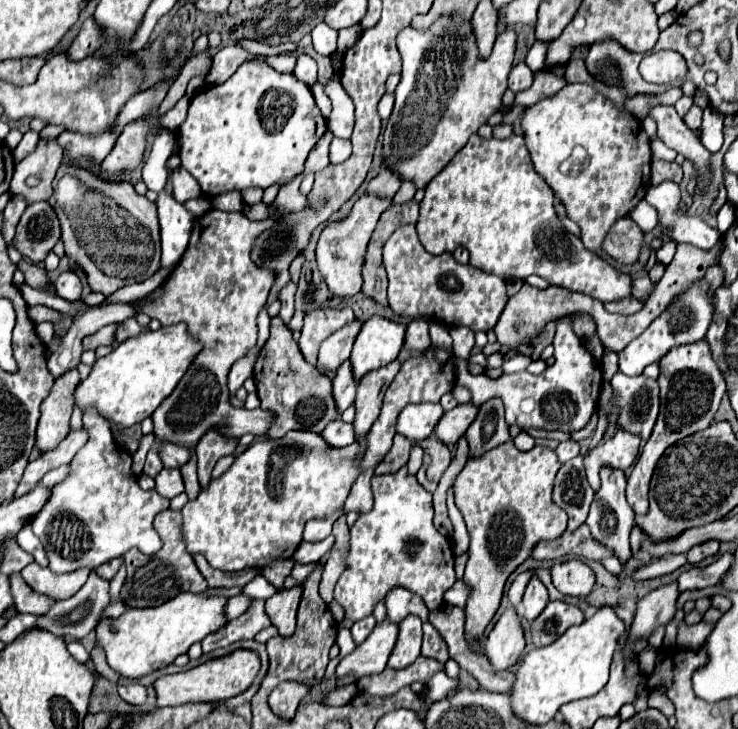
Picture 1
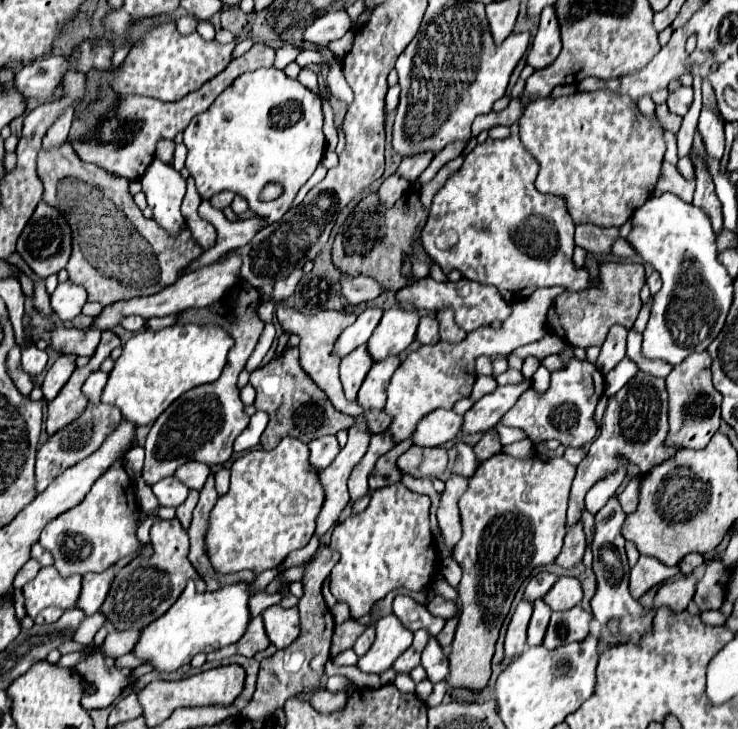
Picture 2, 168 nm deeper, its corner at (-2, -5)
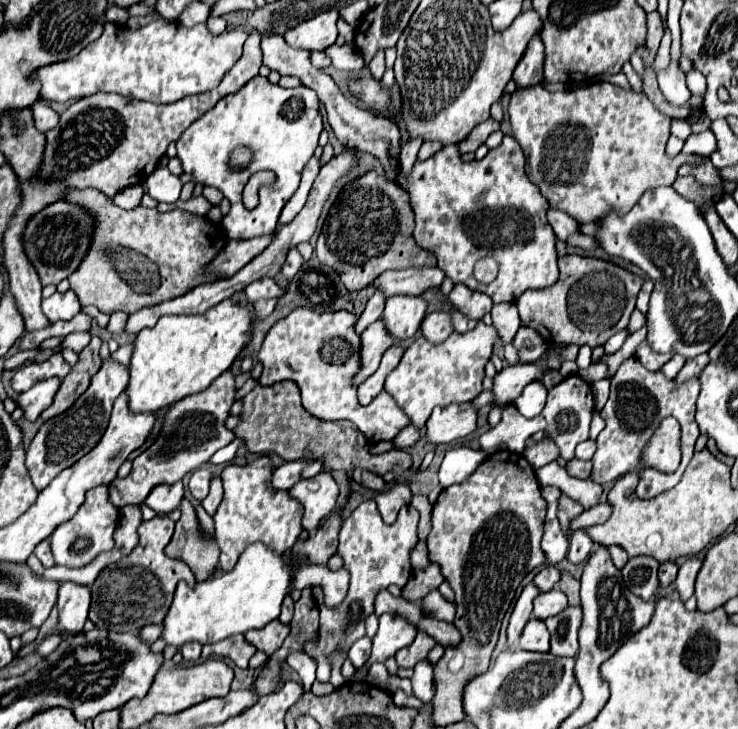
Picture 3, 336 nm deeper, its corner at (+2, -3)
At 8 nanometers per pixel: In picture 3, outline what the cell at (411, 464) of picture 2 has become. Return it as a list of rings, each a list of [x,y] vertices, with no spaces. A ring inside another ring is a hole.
[[[278,381],[274,385],[256,385],[244,397],[244,421],[234,429],[240,437],[244,437],[244,445],[250,453],[276,453],[284,461],[300,459],[306,449],[314,453],[314,459],[324,457],[324,469],[366,469],[376,475],[384,475],[388,471],[402,475],[412,467],[412,457],[404,449],[392,449],[382,455],[370,453],[370,443],[350,421],[318,421],[318,417],[310,417],[300,401],[300,389],[294,381]]]

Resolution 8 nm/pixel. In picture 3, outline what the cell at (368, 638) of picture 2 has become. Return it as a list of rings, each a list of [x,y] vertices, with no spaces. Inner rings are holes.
[[[362,637],[362,639],[358,639],[358,641],[350,647],[348,659],[354,663],[356,669],[366,663],[366,659],[368,659],[368,655],[370,655],[370,647],[372,647],[372,639],[370,639],[370,637]]]

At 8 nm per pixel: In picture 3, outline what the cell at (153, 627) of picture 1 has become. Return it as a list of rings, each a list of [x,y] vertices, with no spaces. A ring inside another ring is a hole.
[[[254,543],[240,555],[232,571],[224,571],[214,579],[200,581],[194,587],[188,587],[186,581],[178,583],[174,601],[170,605],[166,621],[162,623],[164,629],[160,639],[170,647],[182,649],[182,645],[192,641],[198,641],[202,645],[218,643],[226,637],[246,633],[250,629],[260,629],[280,615],[282,599],[286,597],[286,593],[290,593],[292,575],[294,559],[290,561],[290,565],[286,565],[282,561],[282,555],[266,549],[260,543]]]

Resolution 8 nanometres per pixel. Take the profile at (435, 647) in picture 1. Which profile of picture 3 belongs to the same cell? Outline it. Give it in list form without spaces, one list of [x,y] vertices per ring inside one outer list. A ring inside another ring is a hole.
[[[422,659],[414,667],[414,677],[412,677],[412,689],[414,695],[422,703],[430,703],[434,697],[434,667],[428,659]]]

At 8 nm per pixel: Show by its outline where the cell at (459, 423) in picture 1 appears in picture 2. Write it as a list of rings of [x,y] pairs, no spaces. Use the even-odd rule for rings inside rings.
[[[524,379],[518,385],[504,385],[494,389],[494,393],[484,395],[464,415],[462,433],[478,433],[478,431],[484,433],[490,427],[494,427],[528,387],[530,387],[530,379]]]

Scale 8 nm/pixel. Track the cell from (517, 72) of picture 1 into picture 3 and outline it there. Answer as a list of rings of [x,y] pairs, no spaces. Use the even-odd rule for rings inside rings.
[[[594,83],[592,87],[562,93],[550,93],[542,85],[516,89],[510,95],[508,113],[514,139],[526,155],[526,173],[530,181],[554,209],[566,211],[578,223],[598,221],[610,211],[618,215],[630,211],[644,191],[660,185],[672,185],[678,175],[678,167],[682,163],[690,163],[690,155],[676,155],[674,159],[668,159],[664,153],[670,137],[670,119],[664,117],[648,101],[648,97],[624,91],[612,83]]]

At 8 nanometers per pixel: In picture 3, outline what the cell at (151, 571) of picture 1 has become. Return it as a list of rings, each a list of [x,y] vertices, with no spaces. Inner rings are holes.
[[[154,517],[150,521],[144,521],[138,527],[138,547],[128,557],[122,557],[118,563],[108,565],[92,583],[90,621],[98,629],[126,633],[144,625],[162,623],[172,603],[176,583],[180,579],[186,579],[188,585],[196,585],[196,577],[190,567],[182,559],[172,559],[164,553],[164,547],[174,535],[174,525],[176,523],[168,517]]]

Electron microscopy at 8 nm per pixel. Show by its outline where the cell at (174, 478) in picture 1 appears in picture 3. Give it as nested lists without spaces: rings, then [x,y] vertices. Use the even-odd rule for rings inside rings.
[[[178,481],[174,485],[156,485],[144,503],[156,513],[170,513],[180,505],[182,497],[184,497],[184,487],[182,481]]]

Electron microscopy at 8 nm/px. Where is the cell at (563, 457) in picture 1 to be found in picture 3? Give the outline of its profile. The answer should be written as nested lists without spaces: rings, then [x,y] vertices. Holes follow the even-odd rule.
[[[586,439],[586,441],[582,441],[582,443],[576,447],[576,457],[578,457],[578,459],[592,459],[594,451],[596,451],[596,443],[594,443],[592,439]]]

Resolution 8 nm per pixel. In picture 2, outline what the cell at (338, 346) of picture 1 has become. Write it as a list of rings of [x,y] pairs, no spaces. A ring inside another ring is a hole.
[[[368,307],[366,311],[362,311],[362,313],[358,315],[356,323],[350,325],[350,327],[340,335],[340,339],[338,339],[334,351],[338,351],[340,357],[346,357],[350,351],[354,351],[356,347],[364,345],[364,343],[370,339],[370,335],[374,333],[376,325],[380,323],[382,313],[384,313],[384,311],[382,311],[380,307]]]

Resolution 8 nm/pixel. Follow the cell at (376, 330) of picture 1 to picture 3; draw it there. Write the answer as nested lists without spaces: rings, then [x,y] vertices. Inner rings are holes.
[[[388,297],[382,321],[386,331],[396,341],[410,339],[418,329],[426,315],[426,301],[422,297]]]

